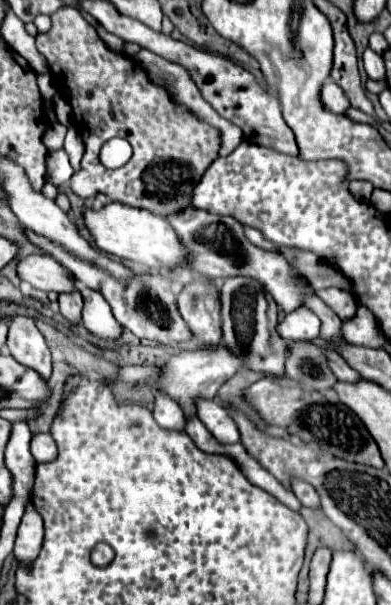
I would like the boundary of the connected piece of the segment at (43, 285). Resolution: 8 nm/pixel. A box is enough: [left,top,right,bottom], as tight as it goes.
[16,254,76,292]

